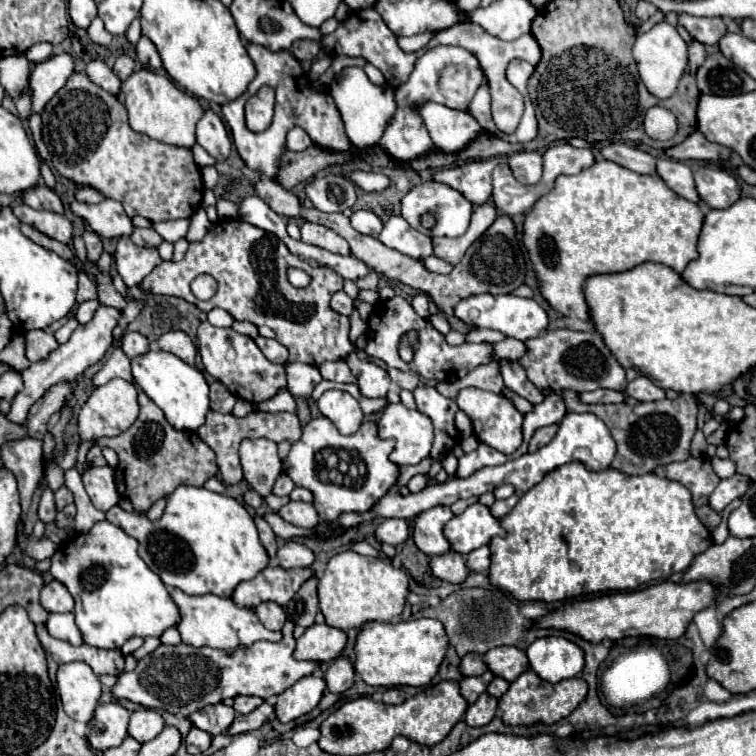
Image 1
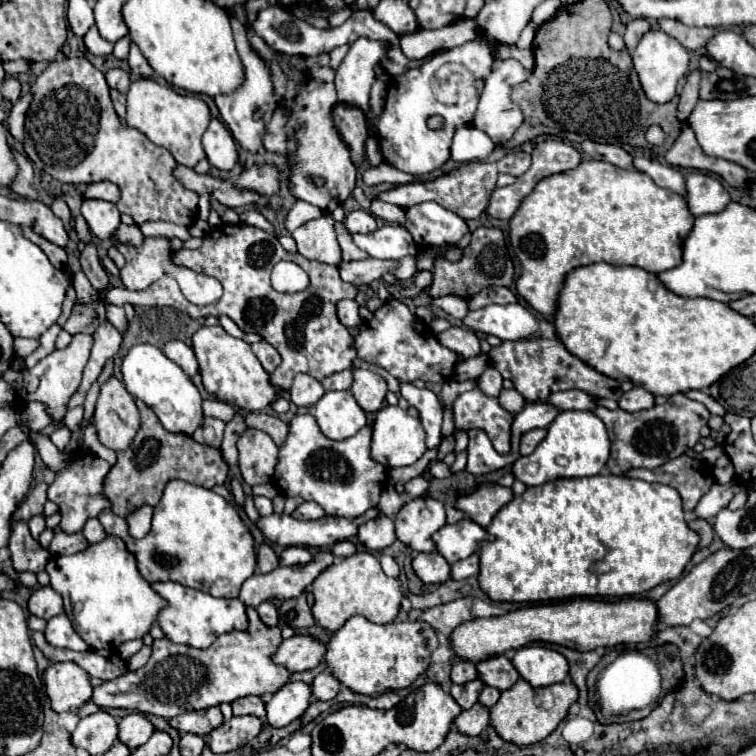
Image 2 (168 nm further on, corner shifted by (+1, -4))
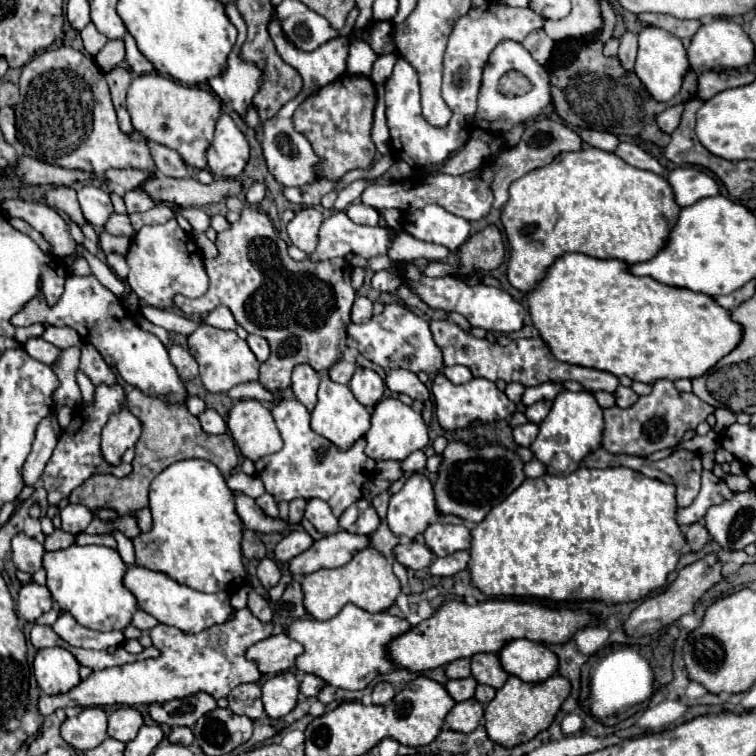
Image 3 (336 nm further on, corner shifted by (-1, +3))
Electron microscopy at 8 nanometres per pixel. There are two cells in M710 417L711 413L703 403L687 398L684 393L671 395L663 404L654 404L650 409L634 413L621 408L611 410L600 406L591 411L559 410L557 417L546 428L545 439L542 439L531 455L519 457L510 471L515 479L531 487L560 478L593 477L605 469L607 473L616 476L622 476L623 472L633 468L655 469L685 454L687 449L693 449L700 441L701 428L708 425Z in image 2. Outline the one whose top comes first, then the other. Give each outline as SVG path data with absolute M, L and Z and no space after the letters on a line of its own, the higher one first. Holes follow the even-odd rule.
M684 393L667 398L665 403L644 411L629 413L621 408L615 410L596 406L595 415L605 424L610 440L610 457L607 460L607 473L622 476L633 468L655 469L693 449L700 441L700 430L708 425L712 417L703 403L691 400Z
M559 410L557 417L546 428L542 439L531 455L521 456L510 471L528 487L541 486L560 478L593 477L606 469L610 457L610 440L605 424L594 410Z

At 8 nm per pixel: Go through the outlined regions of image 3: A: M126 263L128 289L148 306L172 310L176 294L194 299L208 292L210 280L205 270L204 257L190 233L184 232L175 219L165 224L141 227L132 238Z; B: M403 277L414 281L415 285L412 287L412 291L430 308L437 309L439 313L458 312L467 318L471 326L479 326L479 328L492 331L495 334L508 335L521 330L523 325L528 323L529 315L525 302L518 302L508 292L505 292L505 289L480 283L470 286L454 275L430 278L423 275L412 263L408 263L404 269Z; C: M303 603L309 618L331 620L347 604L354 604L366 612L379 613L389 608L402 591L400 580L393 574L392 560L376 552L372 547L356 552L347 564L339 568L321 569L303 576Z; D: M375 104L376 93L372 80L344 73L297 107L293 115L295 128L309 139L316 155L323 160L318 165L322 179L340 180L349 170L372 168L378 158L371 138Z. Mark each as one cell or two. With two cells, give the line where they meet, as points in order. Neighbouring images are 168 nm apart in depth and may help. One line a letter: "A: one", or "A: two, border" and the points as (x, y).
A: one
B: one
C: one
D: one

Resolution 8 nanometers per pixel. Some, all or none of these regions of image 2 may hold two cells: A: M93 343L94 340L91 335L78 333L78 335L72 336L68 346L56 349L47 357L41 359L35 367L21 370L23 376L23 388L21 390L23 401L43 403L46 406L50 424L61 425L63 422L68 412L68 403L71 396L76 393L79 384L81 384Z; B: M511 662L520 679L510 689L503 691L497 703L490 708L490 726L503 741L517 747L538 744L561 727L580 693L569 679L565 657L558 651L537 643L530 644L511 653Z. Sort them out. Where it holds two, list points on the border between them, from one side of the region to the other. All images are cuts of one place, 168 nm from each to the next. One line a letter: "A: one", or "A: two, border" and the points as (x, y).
A: one
B: two, border (520, 678), (524, 678), (535, 687), (547, 686), (568, 679)

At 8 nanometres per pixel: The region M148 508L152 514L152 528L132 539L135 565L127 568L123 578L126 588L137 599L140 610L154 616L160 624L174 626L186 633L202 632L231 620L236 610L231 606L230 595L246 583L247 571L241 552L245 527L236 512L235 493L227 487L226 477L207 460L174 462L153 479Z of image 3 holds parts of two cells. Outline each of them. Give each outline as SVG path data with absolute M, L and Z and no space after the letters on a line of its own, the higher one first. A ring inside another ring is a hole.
M189 459L180 460L180 462L174 462L173 465L165 468L161 474L158 474L150 486L150 492L148 494L148 508L152 514L152 528L149 532L139 533L133 541L133 547L135 549L135 565L142 566L149 570L154 570L157 572L163 572L168 574L172 579L179 582L179 584L185 584L185 586L190 586L193 590L198 590L199 592L214 593L214 592L228 592L228 594L233 594L237 592L238 588L246 583L247 571L244 565L244 556L242 554L242 533L244 532L243 521L240 520L239 514L236 512L235 507L235 493L227 487L226 477L221 475L221 472L217 469L215 464L202 459Z
M129 566L123 583L134 594L140 610L154 616L160 624L174 626L186 633L198 633L216 624L224 624L231 620L236 612L235 608L231 606L228 592L199 592L190 586L179 584L168 574L142 566Z

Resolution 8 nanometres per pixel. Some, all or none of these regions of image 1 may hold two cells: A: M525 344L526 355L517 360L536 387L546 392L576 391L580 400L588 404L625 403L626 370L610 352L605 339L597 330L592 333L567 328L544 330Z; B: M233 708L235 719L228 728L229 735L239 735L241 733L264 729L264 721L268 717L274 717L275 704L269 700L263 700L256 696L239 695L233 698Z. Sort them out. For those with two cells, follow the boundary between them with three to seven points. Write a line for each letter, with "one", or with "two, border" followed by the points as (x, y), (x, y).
A: two, border (624, 392), (614, 389), (594, 389), (586, 390), (579, 394)
B: two, border (263, 701), (250, 712), (235, 714)

